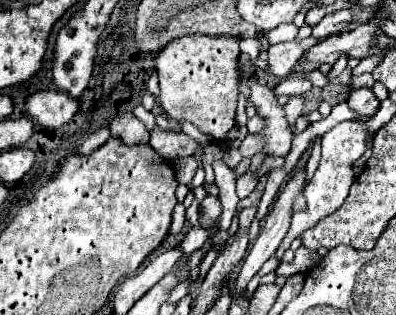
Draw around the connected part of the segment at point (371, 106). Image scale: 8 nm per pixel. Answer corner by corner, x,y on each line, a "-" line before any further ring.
368,87
354,89
348,99
348,107
360,115
374,115
378,111
378,105
380,105
380,101
376,99
372,89
368,89

